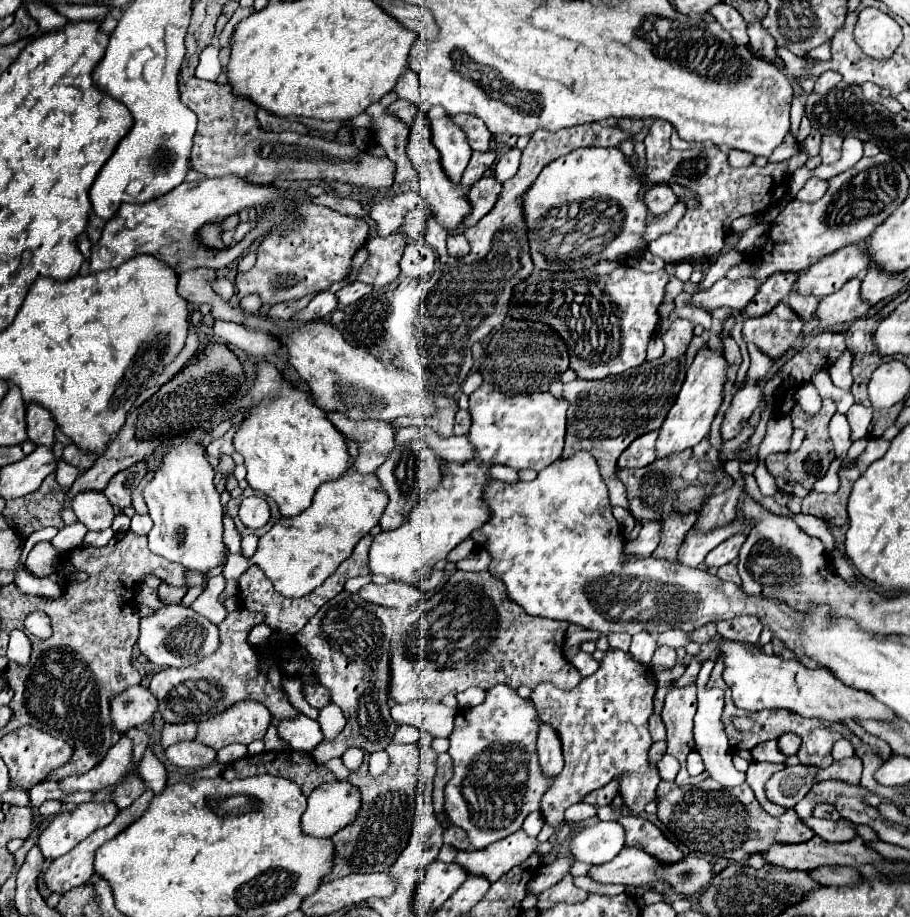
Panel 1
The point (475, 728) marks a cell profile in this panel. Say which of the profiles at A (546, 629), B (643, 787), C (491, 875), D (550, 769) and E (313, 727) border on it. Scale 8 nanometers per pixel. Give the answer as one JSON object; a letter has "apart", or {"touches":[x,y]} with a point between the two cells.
{"A":{"touches":[500,683]},"B":{"touches":[535,709]},"C":{"touches":[496,841]},"D":{"touches":[536,755]},"E":"apart"}

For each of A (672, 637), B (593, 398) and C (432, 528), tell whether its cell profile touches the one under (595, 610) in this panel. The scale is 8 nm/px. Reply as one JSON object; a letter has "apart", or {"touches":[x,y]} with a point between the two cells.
{"A":{"touches":[673,629]},"B":{"touches":[599,471]},"C":{"touches":[489,508]}}

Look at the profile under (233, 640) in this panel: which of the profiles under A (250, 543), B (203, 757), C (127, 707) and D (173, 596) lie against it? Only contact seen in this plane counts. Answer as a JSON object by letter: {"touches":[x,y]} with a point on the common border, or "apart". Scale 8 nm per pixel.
{"A":"apart","B":"apart","C":{"touches":[154,697]},"D":"apart"}

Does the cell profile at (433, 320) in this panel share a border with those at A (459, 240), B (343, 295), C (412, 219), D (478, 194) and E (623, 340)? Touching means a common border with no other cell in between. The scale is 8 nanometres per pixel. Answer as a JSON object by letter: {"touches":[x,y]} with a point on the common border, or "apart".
{"A":{"touches":[460,256]},"B":"apart","C":{"touches":[426,228]},"D":{"touches":[489,211]},"E":{"touches":[513,289]}}

